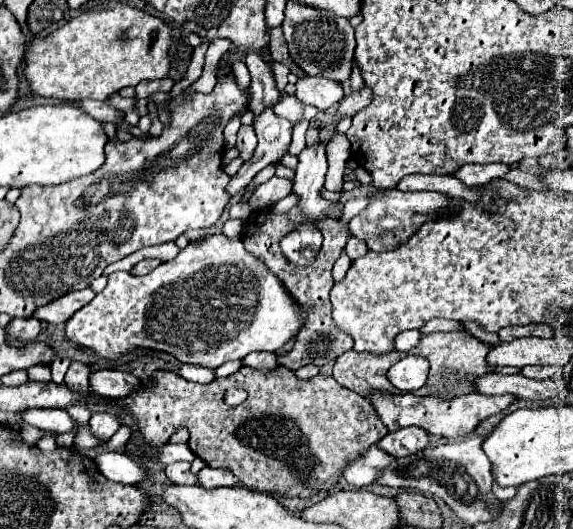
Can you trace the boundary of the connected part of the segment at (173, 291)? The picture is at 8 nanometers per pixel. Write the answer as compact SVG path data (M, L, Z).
M215 233L189 243L173 261L161 263L149 275L133 277L129 273L111 273L107 287L91 303L71 315L71 321L65 323L65 333L67 337L89 337L89 343L83 339L81 345L105 359L117 359L121 353L145 347L167 351L181 363L215 369L225 361L243 359L251 351L279 351L299 331L303 319L305 311L293 303L283 283L267 265L247 253L243 241Z

